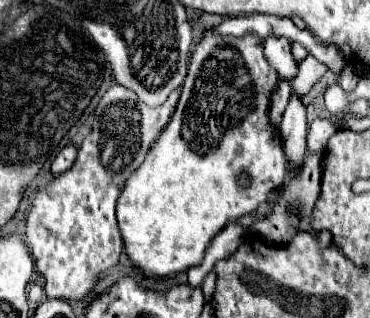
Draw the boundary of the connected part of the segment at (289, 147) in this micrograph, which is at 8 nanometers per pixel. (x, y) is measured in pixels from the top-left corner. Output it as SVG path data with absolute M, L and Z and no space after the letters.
M291 93L289 105L283 115L281 123L281 135L283 135L283 149L291 163L291 167L299 167L303 161L303 155L307 153L305 137L307 137L307 117L305 117L305 105L297 93Z

